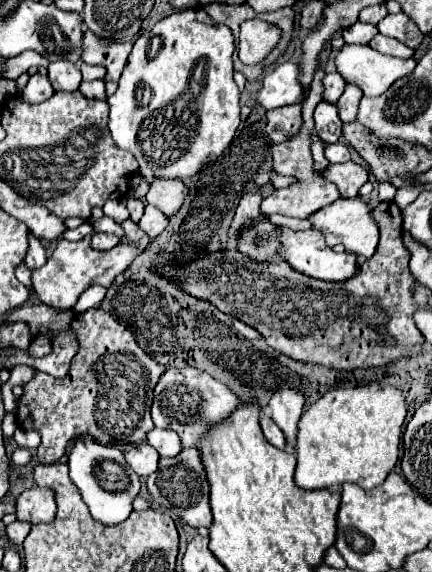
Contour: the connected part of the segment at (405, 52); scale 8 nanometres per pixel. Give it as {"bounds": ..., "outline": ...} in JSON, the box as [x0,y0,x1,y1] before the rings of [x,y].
{"bounds":[368,34,414,58],"outline":[[[376,34],[368,46],[372,46],[374,50],[382,52],[382,54],[390,54],[390,56],[398,56],[398,58],[410,58],[414,54],[412,48],[408,48],[406,44],[394,40],[394,38],[388,38],[388,36],[382,36],[382,34]]]}

